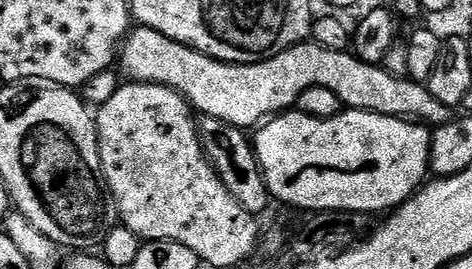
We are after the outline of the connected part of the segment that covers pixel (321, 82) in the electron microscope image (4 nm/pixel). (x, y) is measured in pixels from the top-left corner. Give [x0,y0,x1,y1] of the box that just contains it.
[118,26,454,130]

